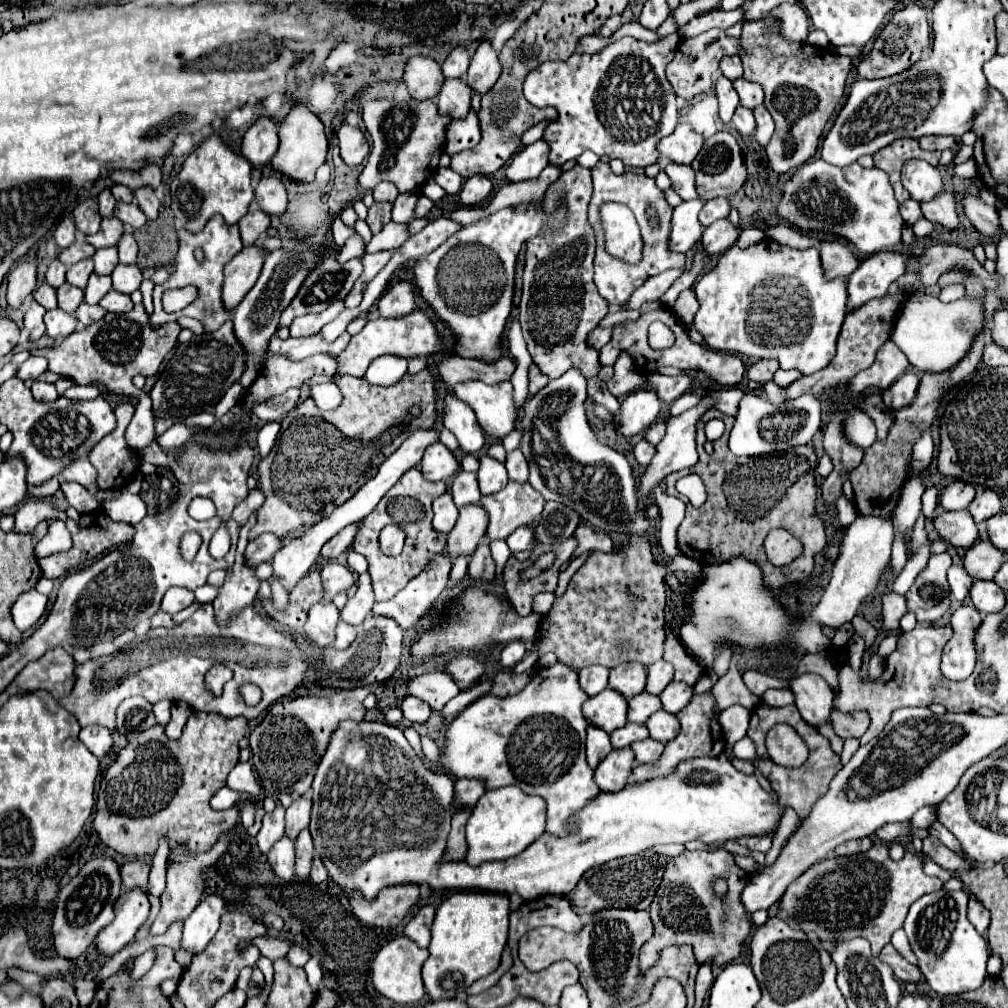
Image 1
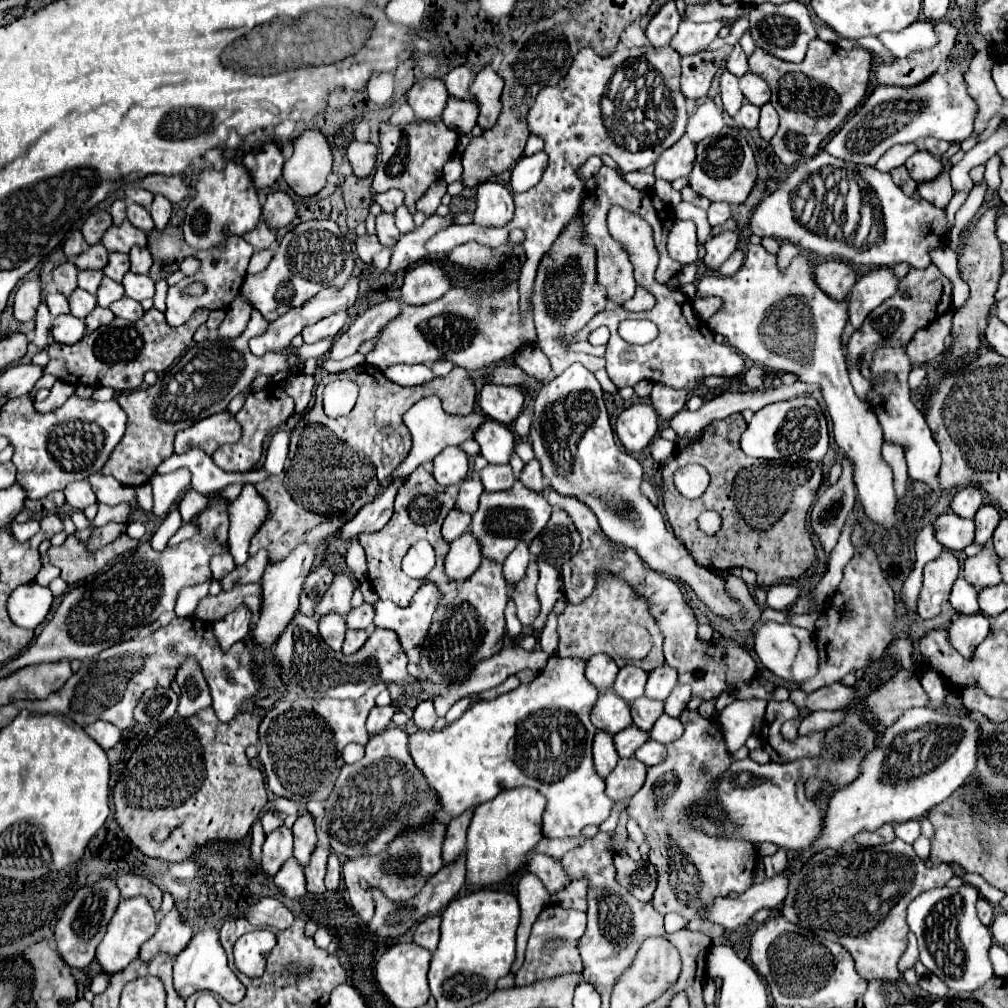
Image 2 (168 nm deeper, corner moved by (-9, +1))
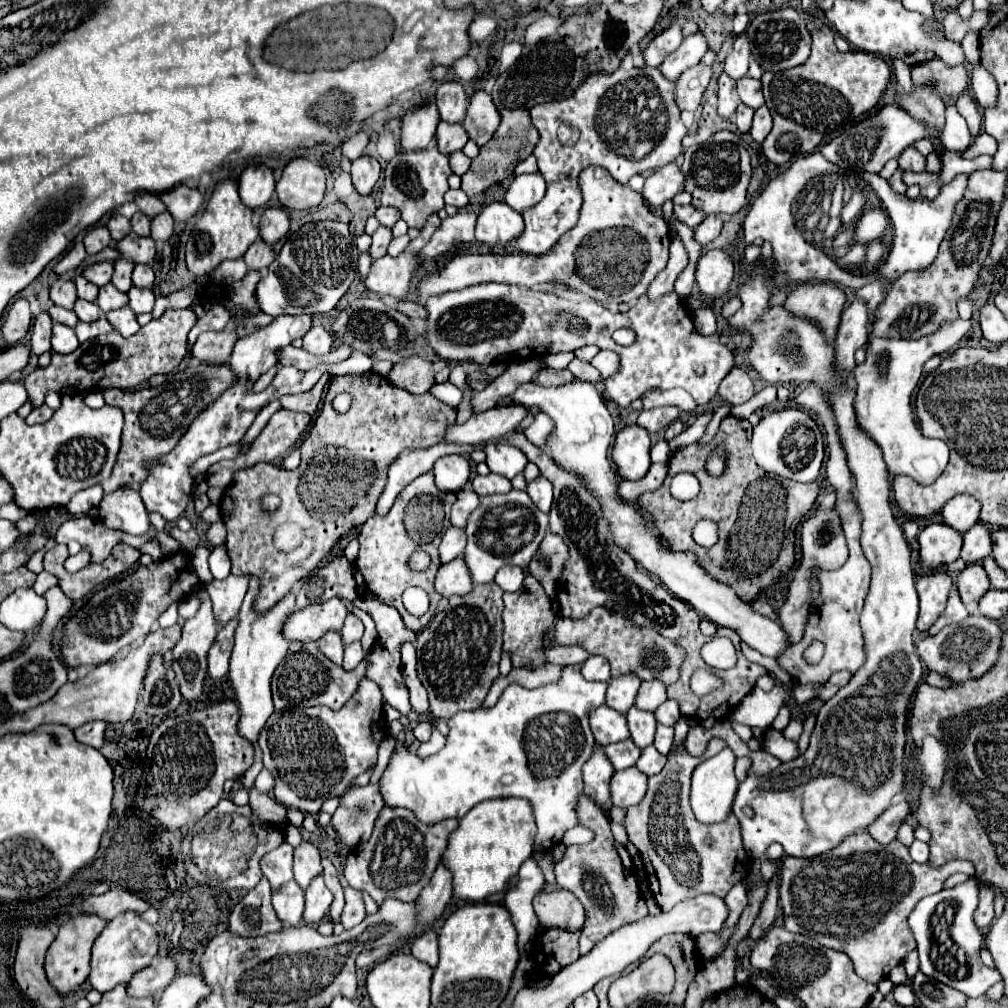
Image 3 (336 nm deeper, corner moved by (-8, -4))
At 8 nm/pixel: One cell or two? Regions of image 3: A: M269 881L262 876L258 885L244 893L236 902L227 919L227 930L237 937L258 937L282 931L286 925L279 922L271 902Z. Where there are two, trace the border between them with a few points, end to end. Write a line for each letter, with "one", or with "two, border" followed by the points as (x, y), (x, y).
A: one

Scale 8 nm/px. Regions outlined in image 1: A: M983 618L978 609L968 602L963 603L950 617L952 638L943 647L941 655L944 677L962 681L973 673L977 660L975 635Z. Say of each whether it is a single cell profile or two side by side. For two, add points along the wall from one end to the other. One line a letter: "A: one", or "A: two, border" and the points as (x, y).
A: one

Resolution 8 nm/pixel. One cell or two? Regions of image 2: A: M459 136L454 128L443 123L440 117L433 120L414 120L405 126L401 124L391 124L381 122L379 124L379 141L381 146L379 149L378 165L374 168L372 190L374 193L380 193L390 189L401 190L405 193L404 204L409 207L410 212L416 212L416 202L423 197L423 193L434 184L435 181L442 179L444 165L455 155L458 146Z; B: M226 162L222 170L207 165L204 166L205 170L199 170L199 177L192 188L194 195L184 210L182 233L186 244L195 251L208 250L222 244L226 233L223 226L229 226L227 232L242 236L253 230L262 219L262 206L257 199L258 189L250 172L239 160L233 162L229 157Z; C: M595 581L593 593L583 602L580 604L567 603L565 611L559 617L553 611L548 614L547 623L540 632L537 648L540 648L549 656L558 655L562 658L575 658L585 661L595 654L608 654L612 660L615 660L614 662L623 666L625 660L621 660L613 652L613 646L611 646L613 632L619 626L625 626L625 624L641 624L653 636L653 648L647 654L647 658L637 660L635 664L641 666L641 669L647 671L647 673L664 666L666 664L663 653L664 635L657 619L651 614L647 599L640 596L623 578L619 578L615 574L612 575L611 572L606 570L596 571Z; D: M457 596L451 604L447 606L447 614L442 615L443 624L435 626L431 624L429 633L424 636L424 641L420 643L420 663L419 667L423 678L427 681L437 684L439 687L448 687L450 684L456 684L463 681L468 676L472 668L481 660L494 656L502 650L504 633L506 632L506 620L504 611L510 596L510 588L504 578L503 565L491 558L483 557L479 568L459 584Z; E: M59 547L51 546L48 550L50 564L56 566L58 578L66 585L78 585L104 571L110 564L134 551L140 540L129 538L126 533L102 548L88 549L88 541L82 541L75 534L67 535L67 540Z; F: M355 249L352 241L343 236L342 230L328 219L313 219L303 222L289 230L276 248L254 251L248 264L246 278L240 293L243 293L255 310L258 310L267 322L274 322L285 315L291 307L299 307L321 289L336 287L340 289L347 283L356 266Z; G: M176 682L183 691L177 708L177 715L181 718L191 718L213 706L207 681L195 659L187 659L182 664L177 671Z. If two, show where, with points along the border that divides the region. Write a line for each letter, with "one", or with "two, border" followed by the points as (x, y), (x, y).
A: one
B: one
C: two, border (558, 617), (557, 633), (559, 638), (556, 654)
D: one
E: one
F: two, border (275, 248), (266, 266), (257, 273), (248, 275)
G: one

